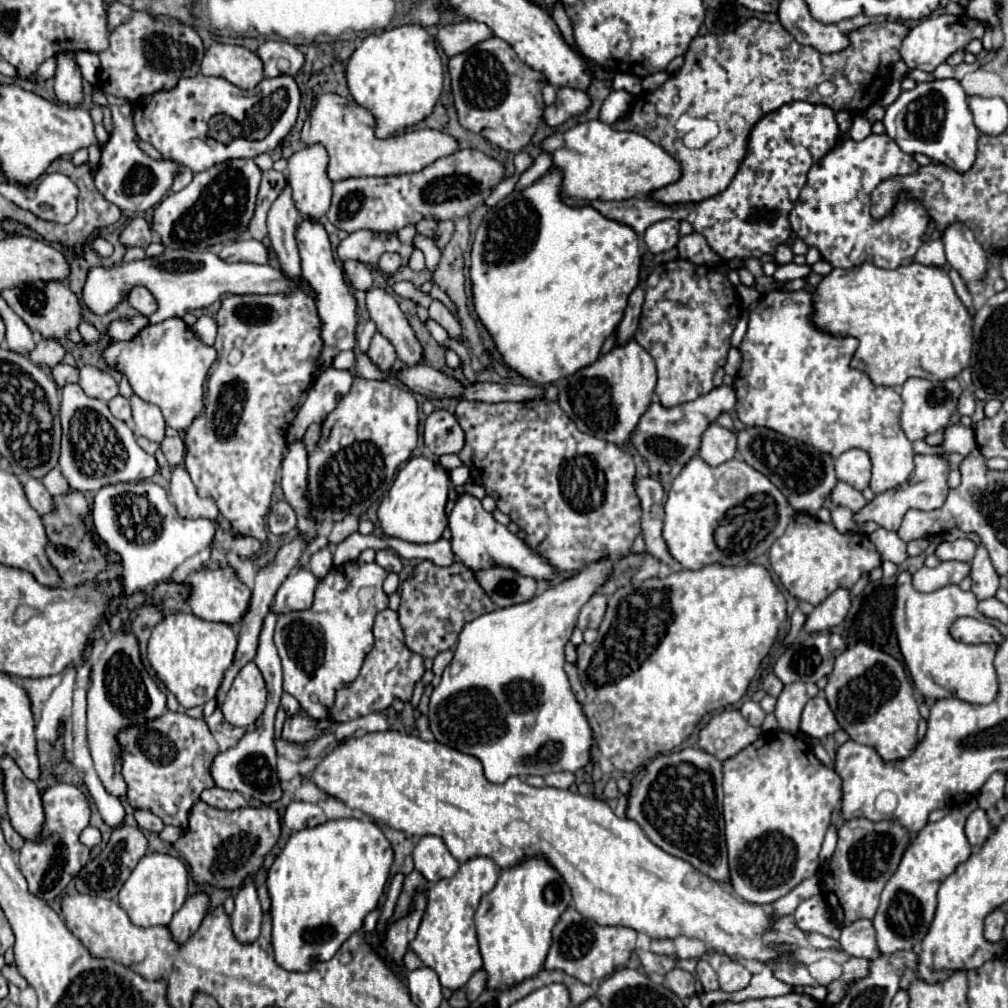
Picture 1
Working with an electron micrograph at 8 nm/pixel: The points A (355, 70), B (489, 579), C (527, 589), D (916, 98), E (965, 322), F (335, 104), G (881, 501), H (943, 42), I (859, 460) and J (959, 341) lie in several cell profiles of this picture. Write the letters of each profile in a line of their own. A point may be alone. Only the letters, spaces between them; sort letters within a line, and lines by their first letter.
A
B C
D
E J
F
G
H
I

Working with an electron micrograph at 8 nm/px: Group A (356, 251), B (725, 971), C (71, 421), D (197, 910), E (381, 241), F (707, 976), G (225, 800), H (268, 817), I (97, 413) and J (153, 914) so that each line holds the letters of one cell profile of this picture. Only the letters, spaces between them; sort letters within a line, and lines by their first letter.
A E
B
C I
D
F
G
H
J

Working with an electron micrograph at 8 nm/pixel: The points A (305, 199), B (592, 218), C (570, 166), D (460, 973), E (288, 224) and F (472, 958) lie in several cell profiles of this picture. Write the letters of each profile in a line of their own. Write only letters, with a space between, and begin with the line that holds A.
A
B
C
D F
E

